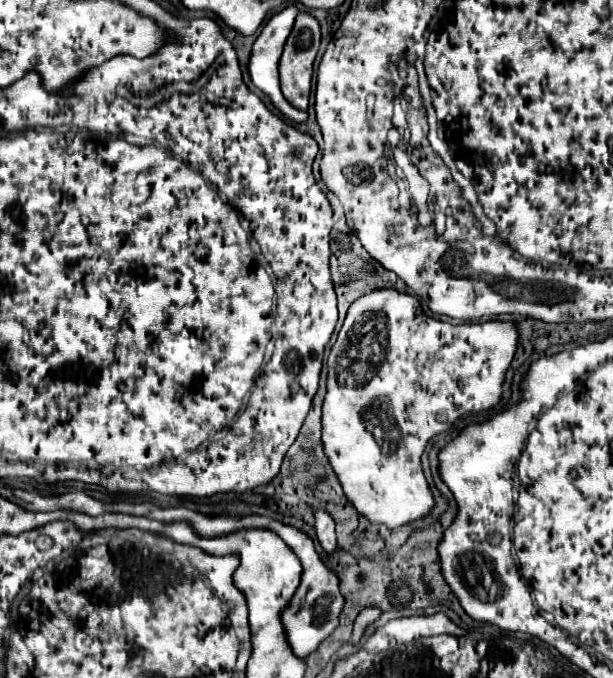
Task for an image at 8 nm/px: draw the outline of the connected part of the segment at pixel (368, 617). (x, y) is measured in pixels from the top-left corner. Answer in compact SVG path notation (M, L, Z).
M365 609L365 611L357 617L355 627L353 627L353 637L351 637L353 645L359 645L365 629L367 629L371 623L375 623L375 621L379 619L379 615L381 615L381 611L377 611L377 609Z

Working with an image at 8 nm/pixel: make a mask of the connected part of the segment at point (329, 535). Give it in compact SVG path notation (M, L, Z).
M317 509L315 511L315 531L317 531L317 539L321 543L321 547L331 553L335 547L337 547L337 539L335 539L335 521L333 517L323 511L323 509Z

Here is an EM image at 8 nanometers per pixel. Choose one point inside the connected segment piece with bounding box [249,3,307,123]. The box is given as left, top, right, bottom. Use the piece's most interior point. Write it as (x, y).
(267, 49)

